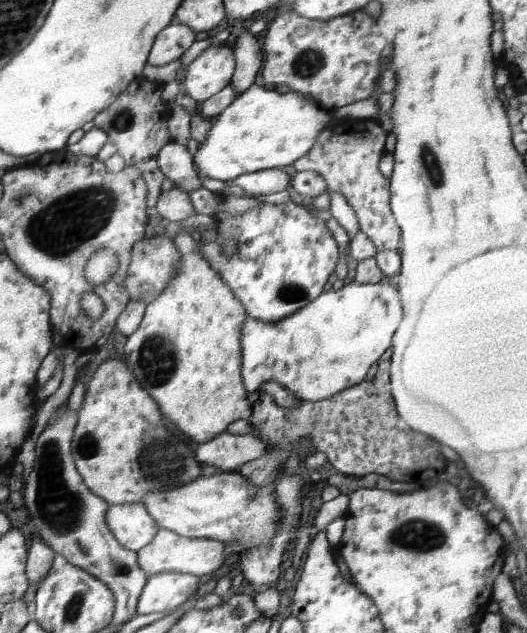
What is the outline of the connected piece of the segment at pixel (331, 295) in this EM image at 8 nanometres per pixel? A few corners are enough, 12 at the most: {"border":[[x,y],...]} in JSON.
{"border":[[392,284],[244,322],[243,380],[301,400],[356,384],[403,319]]}

